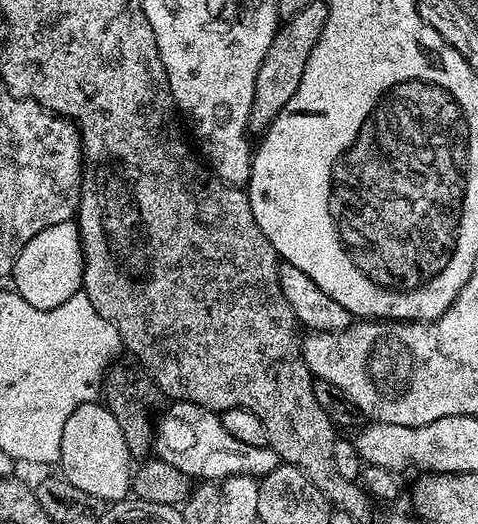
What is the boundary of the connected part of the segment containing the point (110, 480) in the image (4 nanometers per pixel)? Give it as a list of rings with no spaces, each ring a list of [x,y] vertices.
[[[102,402],[84,403],[77,412],[71,413],[68,421],[63,425],[59,464],[62,476],[71,485],[75,485],[85,493],[90,493],[93,497],[99,497],[104,503],[122,502],[131,491],[133,472],[131,462],[133,462],[133,456],[129,451],[129,443],[124,440],[123,429]]]

